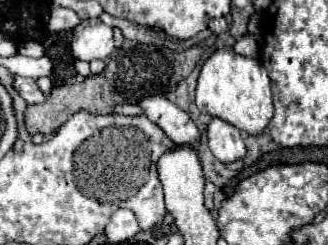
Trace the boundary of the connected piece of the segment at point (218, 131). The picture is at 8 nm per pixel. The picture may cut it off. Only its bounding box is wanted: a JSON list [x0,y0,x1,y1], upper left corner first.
[207,118,247,164]

